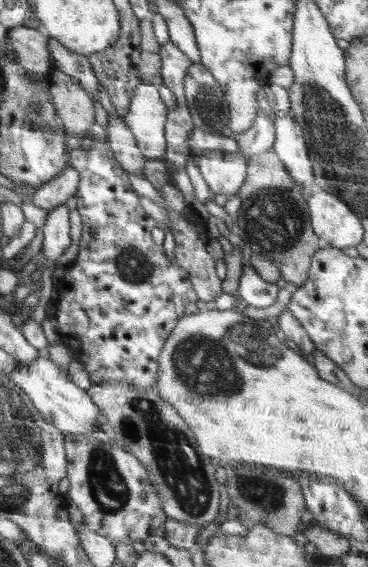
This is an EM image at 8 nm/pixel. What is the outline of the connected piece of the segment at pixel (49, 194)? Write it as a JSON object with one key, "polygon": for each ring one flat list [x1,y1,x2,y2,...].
{"polygon":[[68,166,64,174,60,174,57,179,49,181,42,189,32,195,32,202,48,211,60,207,72,197,76,197,81,187,82,174,74,168]]}

